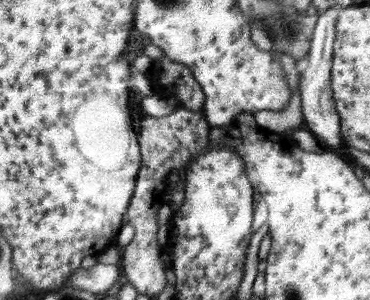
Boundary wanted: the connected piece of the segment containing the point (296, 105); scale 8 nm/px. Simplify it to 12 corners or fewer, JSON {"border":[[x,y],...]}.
{"border":[[299,88],[282,111],[255,111],[258,126],[279,135],[306,131]]}

